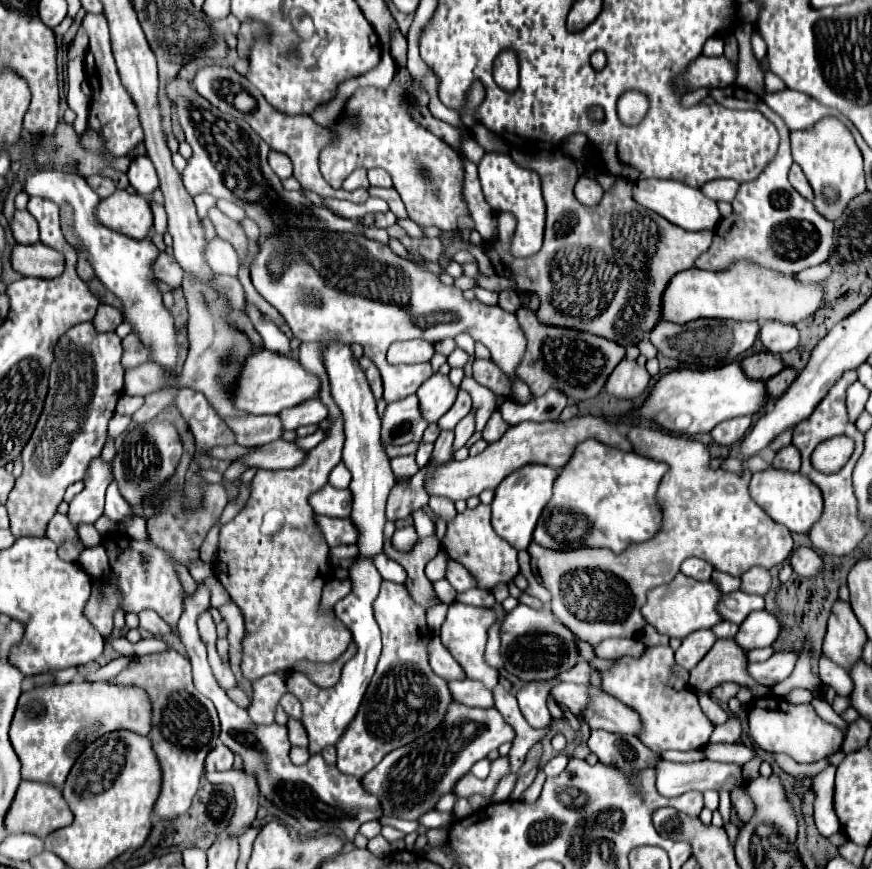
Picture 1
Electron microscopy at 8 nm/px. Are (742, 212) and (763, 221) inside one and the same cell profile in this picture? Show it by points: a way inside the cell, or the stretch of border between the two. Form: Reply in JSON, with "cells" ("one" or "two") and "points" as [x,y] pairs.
{"cells":"one","points":[[753,215]]}

